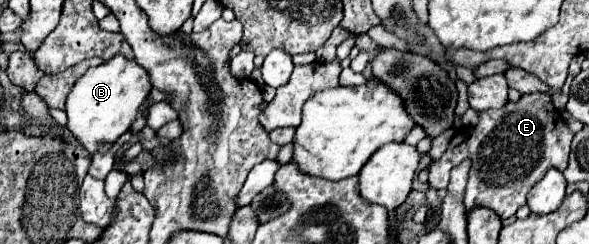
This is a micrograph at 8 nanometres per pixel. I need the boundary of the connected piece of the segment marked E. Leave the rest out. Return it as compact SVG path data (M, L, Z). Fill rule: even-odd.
M550 92L522 94L518 102L506 102L500 110L480 112L480 122L472 128L460 128L440 160L430 164L430 184L446 188L450 168L464 158L472 160L470 178L466 184L466 208L488 206L504 220L516 214L526 204L526 194L544 178L548 168L566 168L572 132L562 114L552 106Z

